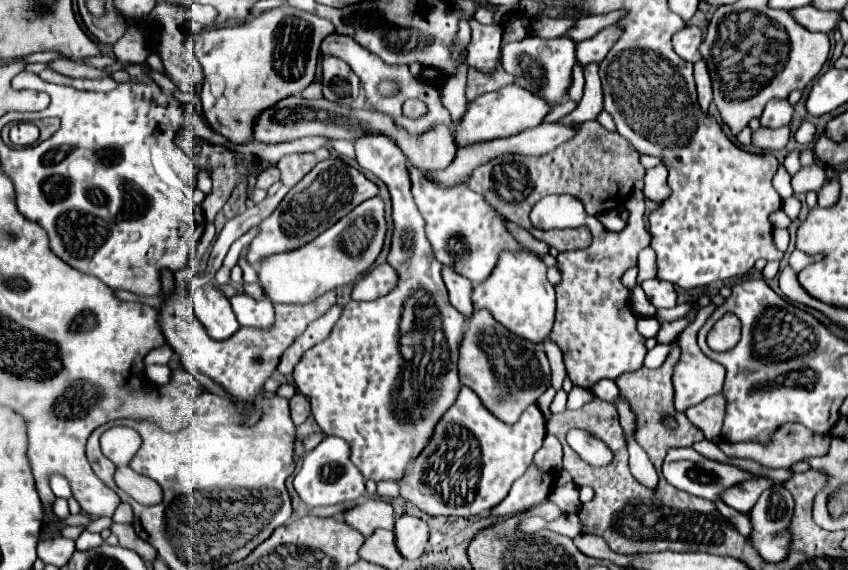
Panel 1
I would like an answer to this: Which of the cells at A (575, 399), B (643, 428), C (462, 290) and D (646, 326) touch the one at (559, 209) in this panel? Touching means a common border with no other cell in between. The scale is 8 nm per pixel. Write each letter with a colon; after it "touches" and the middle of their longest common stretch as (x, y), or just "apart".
A: touches (582, 386)
B: touches (629, 372)
C: apart
D: touches (638, 331)

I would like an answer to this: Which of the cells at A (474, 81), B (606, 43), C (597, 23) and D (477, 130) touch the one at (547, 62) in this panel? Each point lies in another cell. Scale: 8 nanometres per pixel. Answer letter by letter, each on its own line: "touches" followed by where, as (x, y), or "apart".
A: touches (507, 72)
B: touches (575, 52)
C: touches (570, 38)
D: touches (534, 93)

